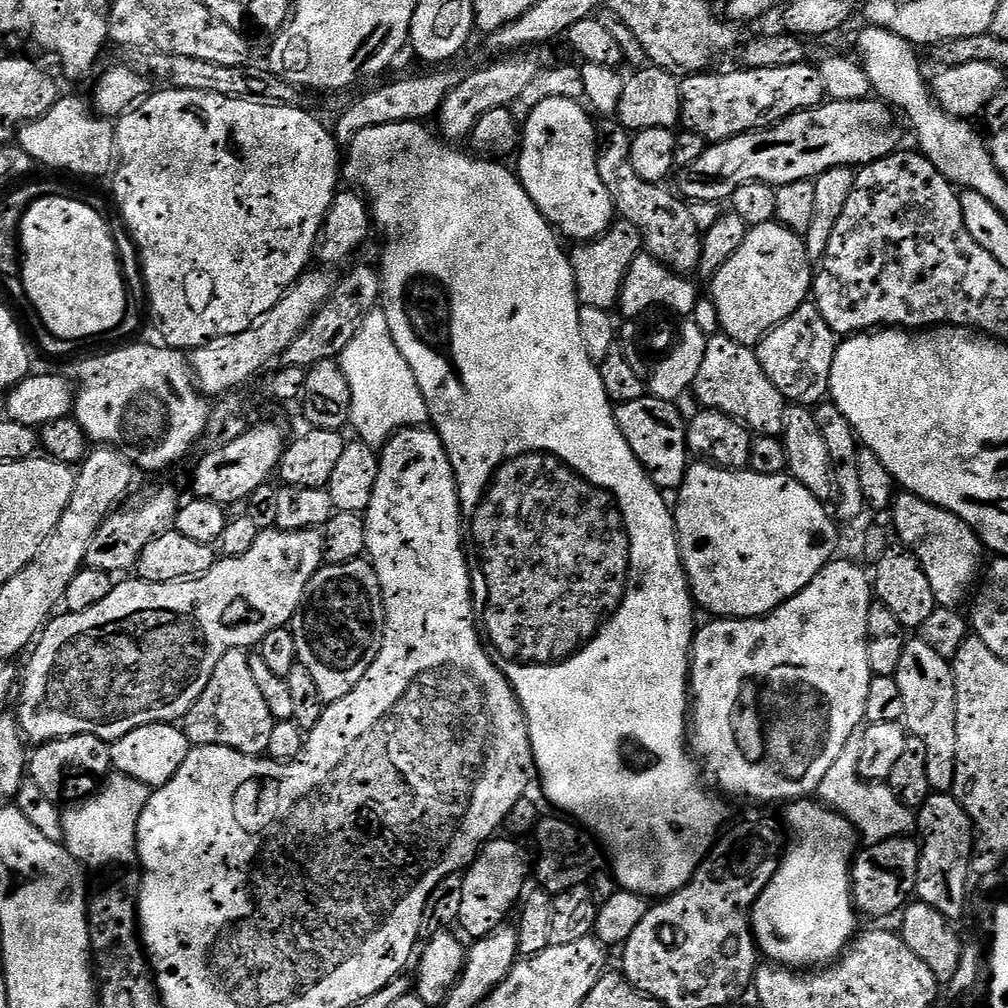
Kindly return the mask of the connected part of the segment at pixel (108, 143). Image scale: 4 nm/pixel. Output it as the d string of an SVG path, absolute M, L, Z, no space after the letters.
M61 95L58 103L42 118L25 124L18 133L21 153L30 154L32 162L48 168L61 168L76 176L104 176L118 163L116 125L94 111L93 105L80 96Z

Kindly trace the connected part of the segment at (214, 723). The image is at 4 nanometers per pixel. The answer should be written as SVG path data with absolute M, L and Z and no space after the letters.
M232 648L214 666L214 674L198 702L184 715L183 732L192 746L226 746L247 756L264 756L277 720L272 716L251 670L250 656L243 648Z

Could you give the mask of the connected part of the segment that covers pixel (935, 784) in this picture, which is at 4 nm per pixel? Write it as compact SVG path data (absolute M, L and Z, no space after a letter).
M912 638L902 650L895 678L902 690L902 703L906 706L902 723L926 746L926 776L930 778L932 792L948 792L954 782L958 754L956 695L951 663L924 640Z

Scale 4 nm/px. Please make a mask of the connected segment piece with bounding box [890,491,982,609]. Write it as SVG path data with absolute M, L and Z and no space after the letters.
M901 491L897 495L890 509L891 516L892 524L900 535L899 543L919 556L922 570L926 570L926 578L930 578L937 605L941 608L959 609L960 603L969 599L982 572L982 544L976 533L954 513L915 496L913 492Z

